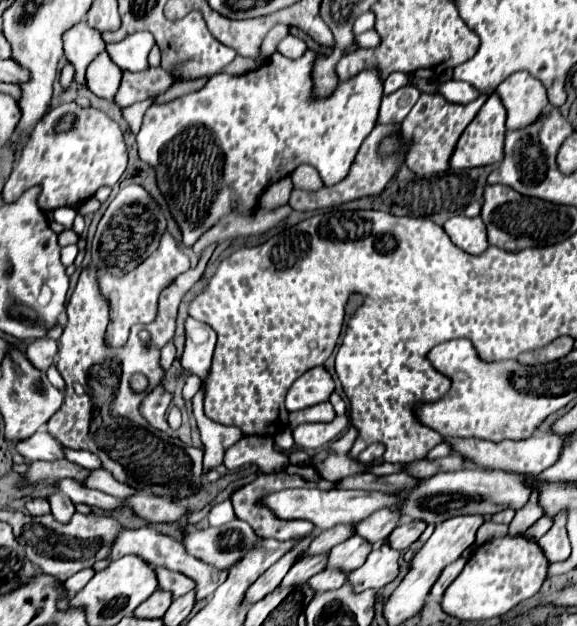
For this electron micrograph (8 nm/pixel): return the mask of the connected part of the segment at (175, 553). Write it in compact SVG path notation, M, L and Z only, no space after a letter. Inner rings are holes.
M143 526L143 528L137 528L137 530L127 530L123 532L123 536L119 536L119 540L115 540L113 544L113 560L121 558L121 556L127 556L127 554L135 554L143 560L147 560L149 564L153 566L163 566L163 568L169 568L169 570L177 570L189 578L193 578L197 582L197 600L209 596L215 592L215 588L227 578L227 570L215 570L215 566L191 556L189 552L185 552L187 548L183 546L181 540L169 536L169 534L163 534L163 532L157 532L155 528L151 526Z

